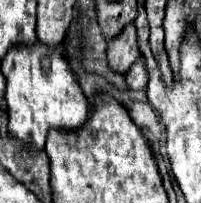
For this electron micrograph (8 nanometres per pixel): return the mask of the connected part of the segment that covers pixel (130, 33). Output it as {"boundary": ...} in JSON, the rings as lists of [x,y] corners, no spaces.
{"boundary":[[[134,23],[126,25],[126,29],[108,41],[108,67],[114,73],[128,73],[130,67],[140,59],[138,37]]]}

